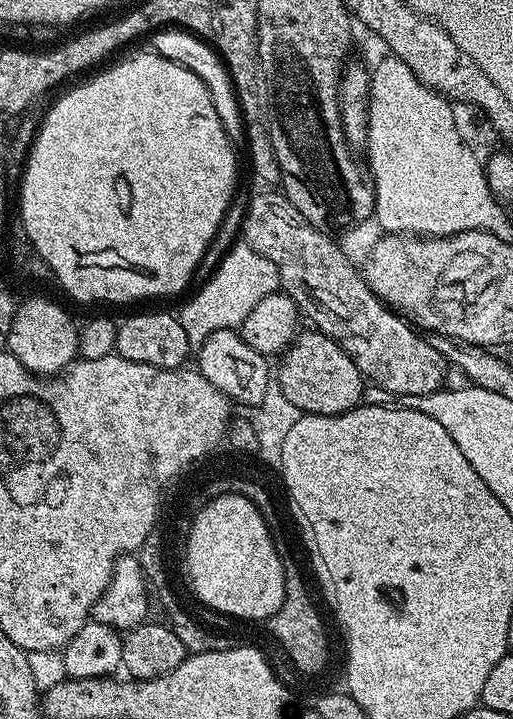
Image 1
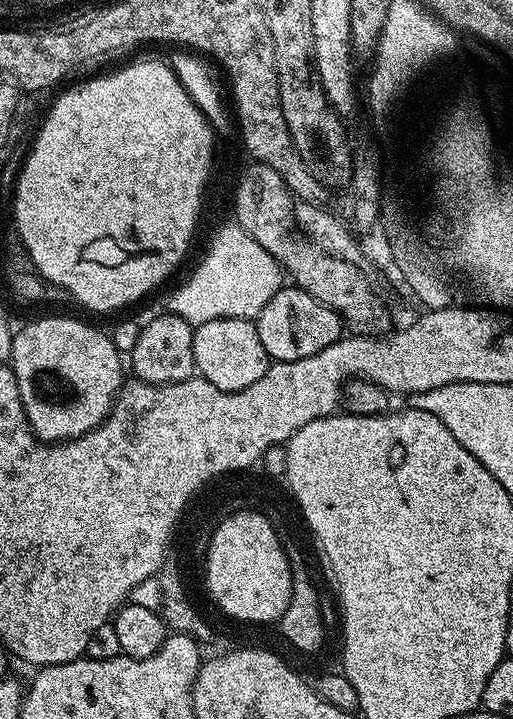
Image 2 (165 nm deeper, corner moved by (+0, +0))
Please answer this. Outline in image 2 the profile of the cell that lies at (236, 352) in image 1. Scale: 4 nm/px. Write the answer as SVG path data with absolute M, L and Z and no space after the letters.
M218 318L210 322L195 325L192 330L194 338L194 362L199 379L218 386L223 392L241 392L246 386L254 386L262 374L266 374L270 363L266 346L258 338L255 323L242 318Z

